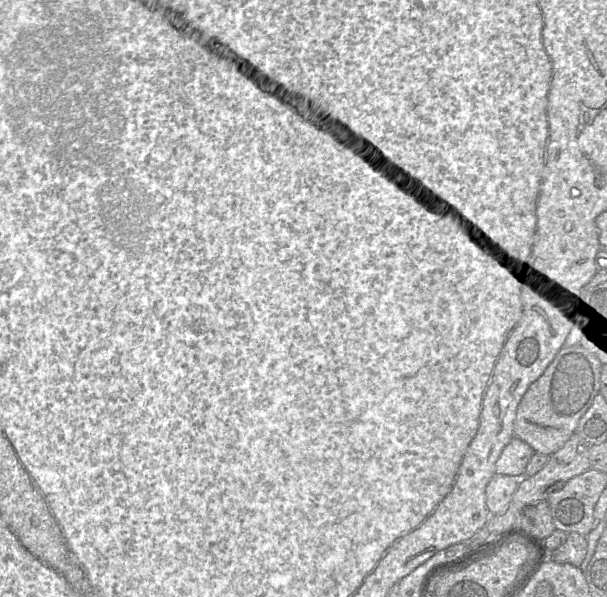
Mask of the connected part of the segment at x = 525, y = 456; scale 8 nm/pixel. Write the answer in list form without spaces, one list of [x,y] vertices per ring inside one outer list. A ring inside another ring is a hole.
[[[513,437],[497,459],[495,473],[509,476],[524,474],[525,468],[534,453],[535,451],[529,444]]]

